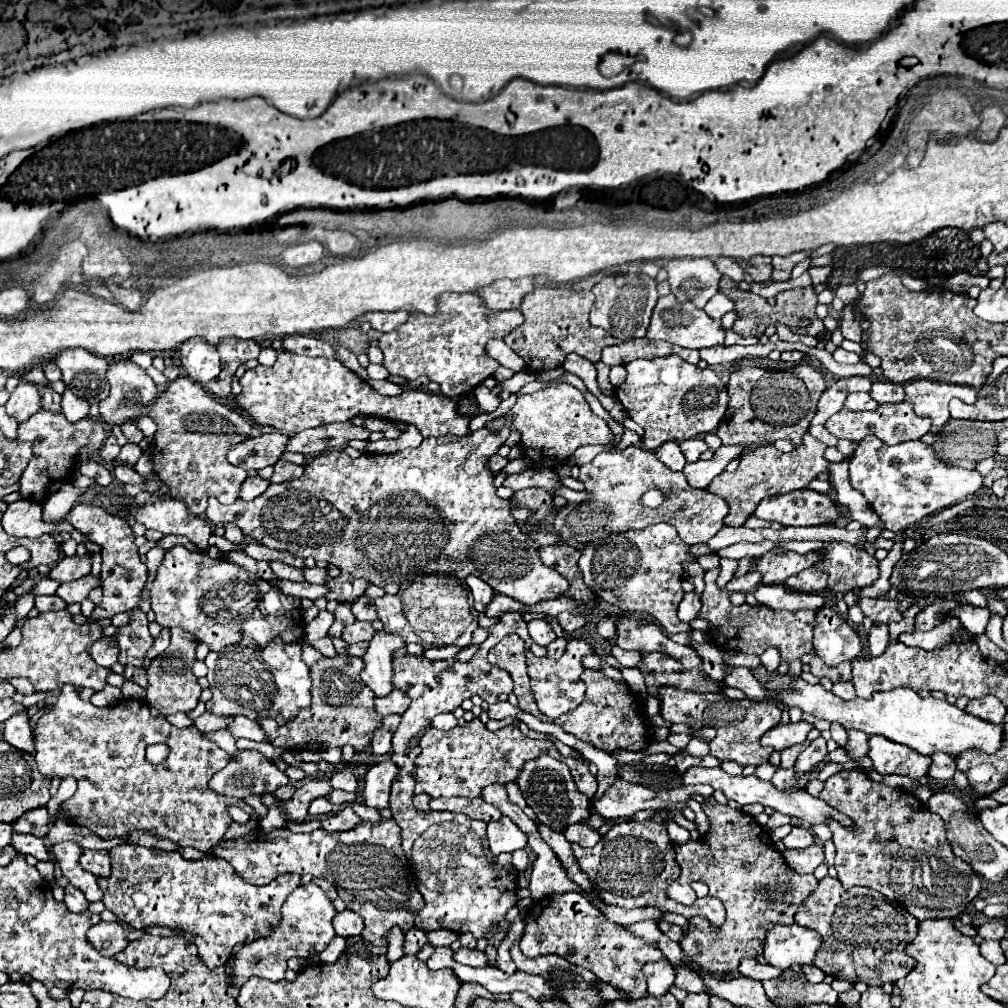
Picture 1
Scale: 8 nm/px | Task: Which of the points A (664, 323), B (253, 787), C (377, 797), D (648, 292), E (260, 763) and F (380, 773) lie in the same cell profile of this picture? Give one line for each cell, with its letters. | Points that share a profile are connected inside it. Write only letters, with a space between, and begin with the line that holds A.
A
B E
C F
D

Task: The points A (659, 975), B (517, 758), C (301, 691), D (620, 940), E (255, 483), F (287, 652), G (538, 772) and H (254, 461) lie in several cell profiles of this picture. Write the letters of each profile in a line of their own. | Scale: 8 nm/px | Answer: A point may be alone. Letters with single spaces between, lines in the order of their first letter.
A
B
C F
D
E
G
H

